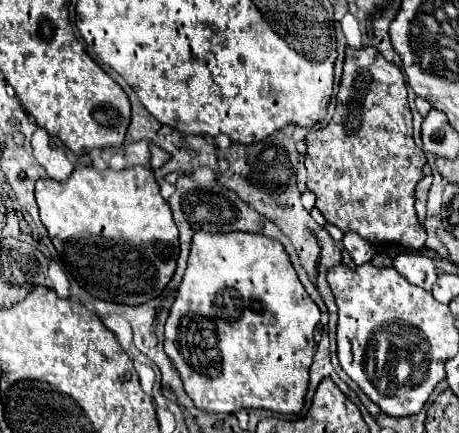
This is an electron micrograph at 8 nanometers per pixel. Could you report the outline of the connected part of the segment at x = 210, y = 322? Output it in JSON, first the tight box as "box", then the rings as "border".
{"box":[164,230,320,414],"border":[[[198,230],[192,238],[192,248],[190,248],[190,258],[188,258],[188,268],[184,272],[182,284],[178,288],[176,300],[170,308],[170,316],[166,320],[166,342],[164,350],[172,364],[178,368],[186,394],[194,400],[196,408],[204,412],[214,412],[214,414],[228,414],[236,412],[240,408],[268,408],[272,412],[280,414],[298,414],[304,408],[304,396],[308,390],[308,370],[312,364],[314,356],[314,328],[320,320],[320,310],[318,306],[310,300],[306,290],[302,288],[288,254],[284,252],[284,246],[278,240],[272,240],[262,234],[246,234],[246,232],[220,232],[220,234],[206,234]]]}

